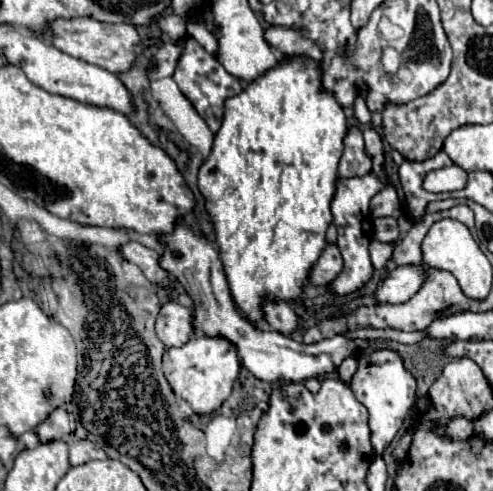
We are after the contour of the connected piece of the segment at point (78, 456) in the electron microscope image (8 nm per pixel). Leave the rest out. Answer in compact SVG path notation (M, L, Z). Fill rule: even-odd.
M78 440L70 446L70 464L72 466L80 466L90 460L104 460L104 458L106 458L106 452L102 452L102 448L98 448L90 440Z

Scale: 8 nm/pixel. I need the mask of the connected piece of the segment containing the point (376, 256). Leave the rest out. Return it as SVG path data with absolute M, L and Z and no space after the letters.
M372 240L370 242L370 256L372 256L372 264L374 264L374 268L384 268L386 266L386 262L390 260L390 256L392 256L392 246L394 242L390 242L390 244L386 244L386 242L380 242L380 240Z

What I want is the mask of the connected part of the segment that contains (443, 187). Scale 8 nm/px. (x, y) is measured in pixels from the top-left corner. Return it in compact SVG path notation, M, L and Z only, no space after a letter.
M458 166L434 170L424 178L424 188L430 192L452 192L466 186L466 172Z

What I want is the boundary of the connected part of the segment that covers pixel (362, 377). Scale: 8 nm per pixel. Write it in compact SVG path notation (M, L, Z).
M374 350L372 354L358 358L358 370L350 380L350 388L368 410L374 452L380 456L402 428L408 410L414 404L414 378L410 376L410 372L406 372L406 368L402 368L402 360L398 360L396 352Z

